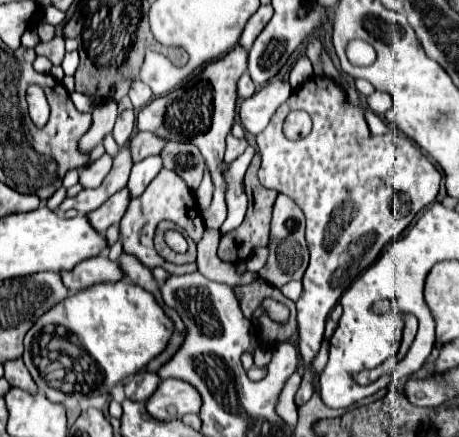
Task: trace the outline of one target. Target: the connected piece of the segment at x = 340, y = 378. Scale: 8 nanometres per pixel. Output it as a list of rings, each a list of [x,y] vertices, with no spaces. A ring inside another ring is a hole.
[[[339,345],[329,347],[329,361],[321,373],[321,399],[327,407],[341,409],[351,407],[363,397],[377,391],[377,385],[357,385],[355,379],[347,379],[347,367],[339,363]]]

